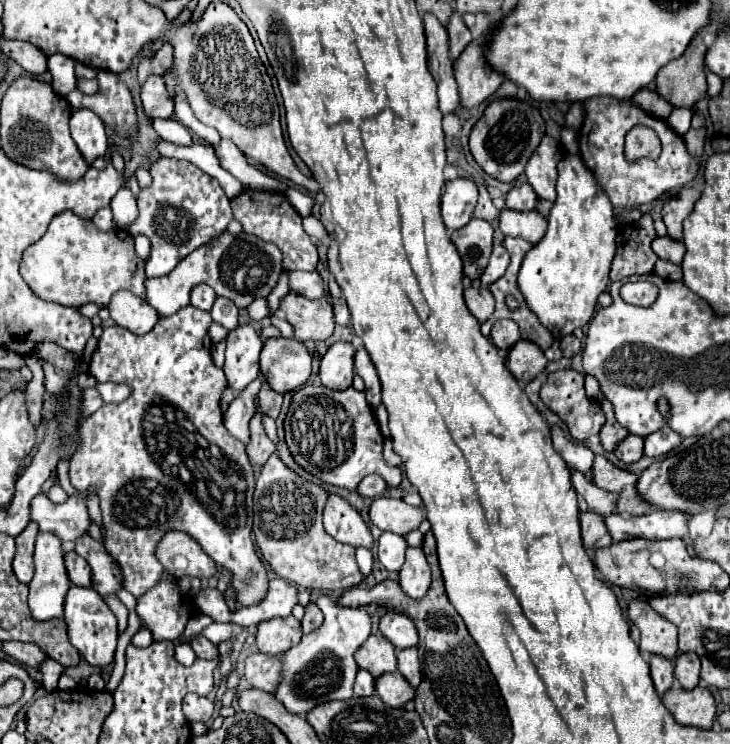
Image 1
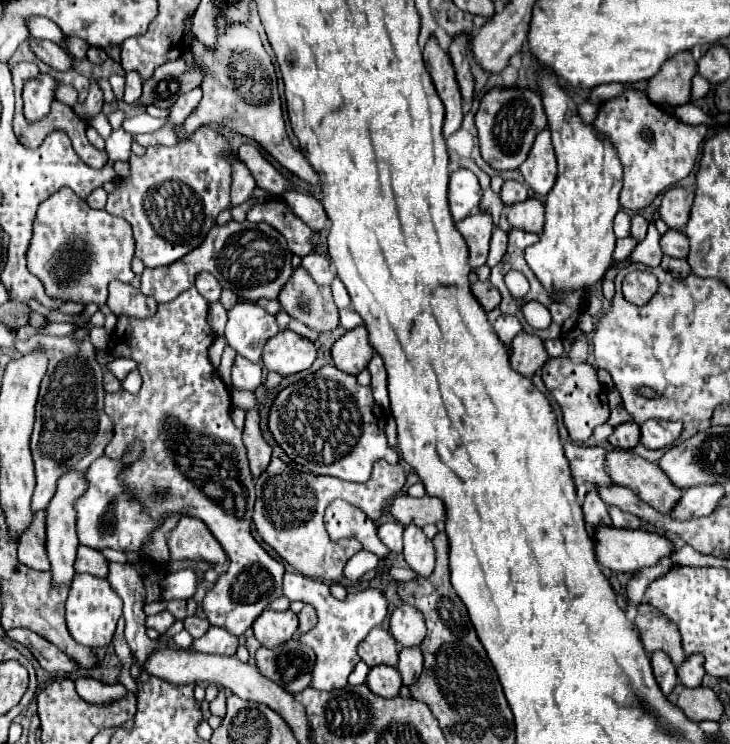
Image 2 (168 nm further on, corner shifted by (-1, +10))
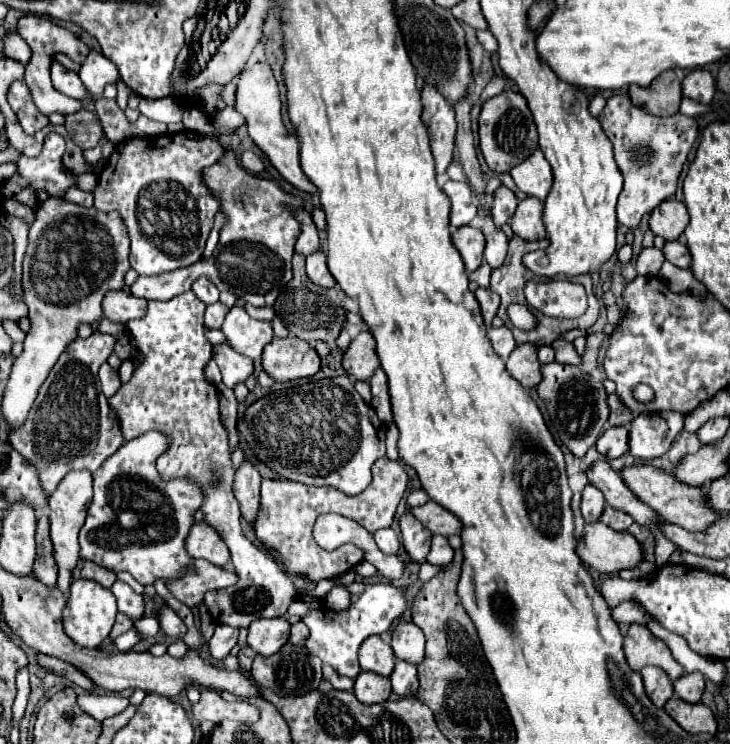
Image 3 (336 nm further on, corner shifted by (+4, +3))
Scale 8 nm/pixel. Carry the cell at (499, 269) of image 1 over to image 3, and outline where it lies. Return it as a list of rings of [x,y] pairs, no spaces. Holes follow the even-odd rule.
[[[494,229],[492,233],[486,235],[486,249],[484,249],[484,259],[486,263],[496,269],[504,263],[508,251],[508,237],[504,235],[502,229]]]

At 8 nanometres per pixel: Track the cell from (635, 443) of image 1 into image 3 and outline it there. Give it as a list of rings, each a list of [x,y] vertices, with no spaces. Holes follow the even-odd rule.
[[[610,427],[596,441],[596,449],[608,459],[622,457],[628,451],[628,429],[626,427]]]

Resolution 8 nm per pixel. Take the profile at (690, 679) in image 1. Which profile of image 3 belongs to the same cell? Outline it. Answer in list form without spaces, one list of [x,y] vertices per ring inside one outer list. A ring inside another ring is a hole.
[[[684,673],[674,681],[676,695],[686,703],[698,703],[704,693],[704,675],[702,673]]]

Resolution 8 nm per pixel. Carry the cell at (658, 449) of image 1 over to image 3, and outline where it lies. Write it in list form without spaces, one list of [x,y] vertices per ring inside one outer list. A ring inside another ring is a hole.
[[[674,411],[668,413],[658,413],[658,415],[638,415],[632,425],[630,425],[630,453],[638,459],[654,459],[664,455],[674,439],[682,433],[684,429],[684,415],[674,415]]]

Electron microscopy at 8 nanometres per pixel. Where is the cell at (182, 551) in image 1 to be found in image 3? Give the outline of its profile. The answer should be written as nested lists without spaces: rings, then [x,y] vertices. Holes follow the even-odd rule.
[[[204,521],[194,523],[190,527],[190,533],[186,537],[186,551],[190,557],[206,559],[218,567],[224,567],[230,559],[230,553],[226,551],[226,545],[222,543],[220,535],[214,529],[210,529]]]

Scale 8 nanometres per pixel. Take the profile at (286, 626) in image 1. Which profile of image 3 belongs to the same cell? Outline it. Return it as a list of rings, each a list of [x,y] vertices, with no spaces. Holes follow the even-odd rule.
[[[286,617],[256,619],[248,627],[248,645],[260,655],[274,655],[290,637],[290,623]]]

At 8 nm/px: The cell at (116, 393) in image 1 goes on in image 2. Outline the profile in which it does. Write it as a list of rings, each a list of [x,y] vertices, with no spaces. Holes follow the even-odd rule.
[[[131,370],[131,372],[123,378],[121,388],[127,390],[127,392],[139,392],[139,388],[141,388],[141,376],[139,376],[139,372],[137,372],[137,370]]]

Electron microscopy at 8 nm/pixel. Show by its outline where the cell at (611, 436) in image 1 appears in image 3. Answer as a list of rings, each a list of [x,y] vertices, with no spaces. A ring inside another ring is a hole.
[[[612,393],[608,395],[608,405],[610,405],[610,425],[618,427],[618,425],[630,425],[632,415],[630,411],[626,411],[626,407],[622,407],[622,403],[618,403],[618,397]]]

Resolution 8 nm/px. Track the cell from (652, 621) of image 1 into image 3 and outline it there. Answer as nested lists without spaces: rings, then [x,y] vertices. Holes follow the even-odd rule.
[[[630,625],[624,639],[624,653],[634,671],[640,671],[646,665],[656,665],[668,673],[670,681],[676,681],[684,673],[682,665],[672,657],[668,645],[654,637],[646,625]]]

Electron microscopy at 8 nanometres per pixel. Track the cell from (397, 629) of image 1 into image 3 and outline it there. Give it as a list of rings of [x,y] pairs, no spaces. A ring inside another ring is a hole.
[[[400,621],[392,631],[392,649],[396,659],[418,665],[424,655],[424,635],[422,631],[408,621]]]

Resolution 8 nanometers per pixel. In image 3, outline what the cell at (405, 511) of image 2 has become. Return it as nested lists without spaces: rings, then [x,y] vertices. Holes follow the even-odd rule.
[[[428,501],[420,507],[412,507],[410,513],[430,531],[430,533],[440,533],[440,535],[458,535],[460,533],[460,521],[446,511],[444,507],[440,507],[434,501]]]

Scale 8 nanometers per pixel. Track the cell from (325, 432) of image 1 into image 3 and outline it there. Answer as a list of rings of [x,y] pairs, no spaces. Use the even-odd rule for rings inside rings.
[[[348,375],[294,385],[258,399],[254,405],[246,409],[244,429],[246,441],[252,443],[258,459],[262,463],[268,463],[284,479],[298,481],[304,485],[330,485],[344,491],[346,495],[362,493],[372,481],[372,463],[386,455],[386,425],[376,417],[374,409],[362,401]]]

